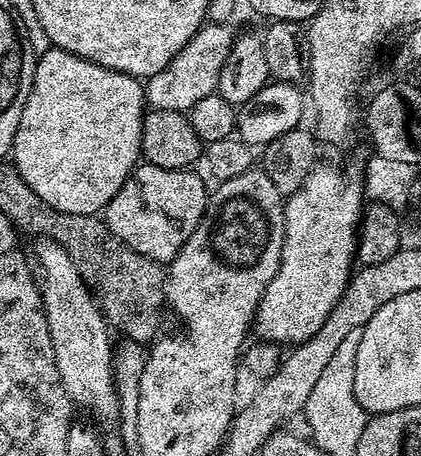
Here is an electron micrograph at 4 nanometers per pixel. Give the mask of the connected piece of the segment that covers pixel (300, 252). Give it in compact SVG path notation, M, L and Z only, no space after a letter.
M315 165L298 191L285 199L282 215L282 259L278 264L278 271L272 276L258 301L258 311L254 313L252 321L253 333L258 333L257 337L261 341L297 344L307 342L312 335L320 332L320 324L328 320L332 308L336 308L344 288L350 283L352 267L356 262L358 224L363 209L363 179L357 173L345 174L338 166Z

